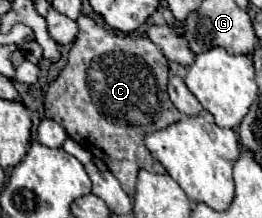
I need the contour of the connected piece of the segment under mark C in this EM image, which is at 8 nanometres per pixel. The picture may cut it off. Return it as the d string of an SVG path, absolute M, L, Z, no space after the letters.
M80 16L78 20L78 38L74 40L70 52L68 52L68 62L60 70L58 78L52 80L48 86L46 98L44 98L44 108L46 108L46 118L56 120L72 140L76 140L82 148L86 148L94 158L102 160L108 170L118 178L120 186L128 196L136 194L136 176L138 170L148 170L154 174L164 174L164 166L150 156L150 152L144 146L144 136L154 130L154 126L170 126L180 120L180 112L176 106L170 102L166 94L166 84L168 84L168 60L152 44L146 36L138 34L112 34L98 26L92 18Z

